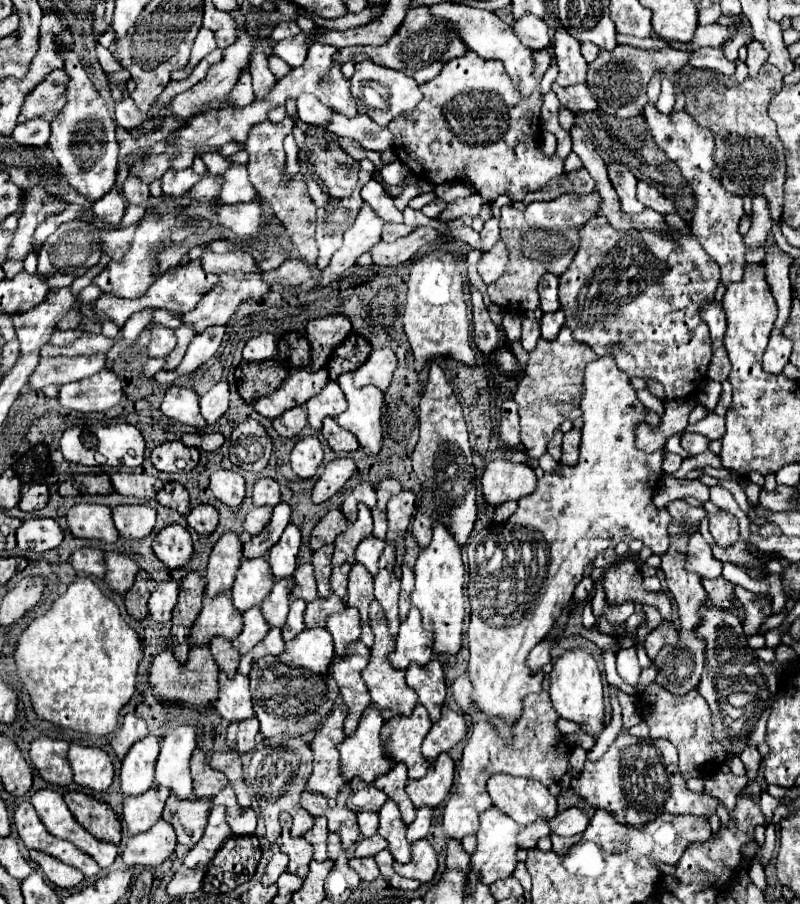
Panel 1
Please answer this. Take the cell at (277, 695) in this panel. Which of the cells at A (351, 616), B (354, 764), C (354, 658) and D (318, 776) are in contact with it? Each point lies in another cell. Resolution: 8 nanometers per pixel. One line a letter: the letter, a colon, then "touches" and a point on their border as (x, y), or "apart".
A: touches (332, 640)
B: apart
C: touches (333, 677)
D: touches (326, 716)

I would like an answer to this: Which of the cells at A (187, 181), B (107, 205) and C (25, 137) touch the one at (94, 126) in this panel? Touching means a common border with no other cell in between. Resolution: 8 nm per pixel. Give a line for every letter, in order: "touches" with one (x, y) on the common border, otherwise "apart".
A: apart
B: touches (104, 195)
C: touches (50, 134)

